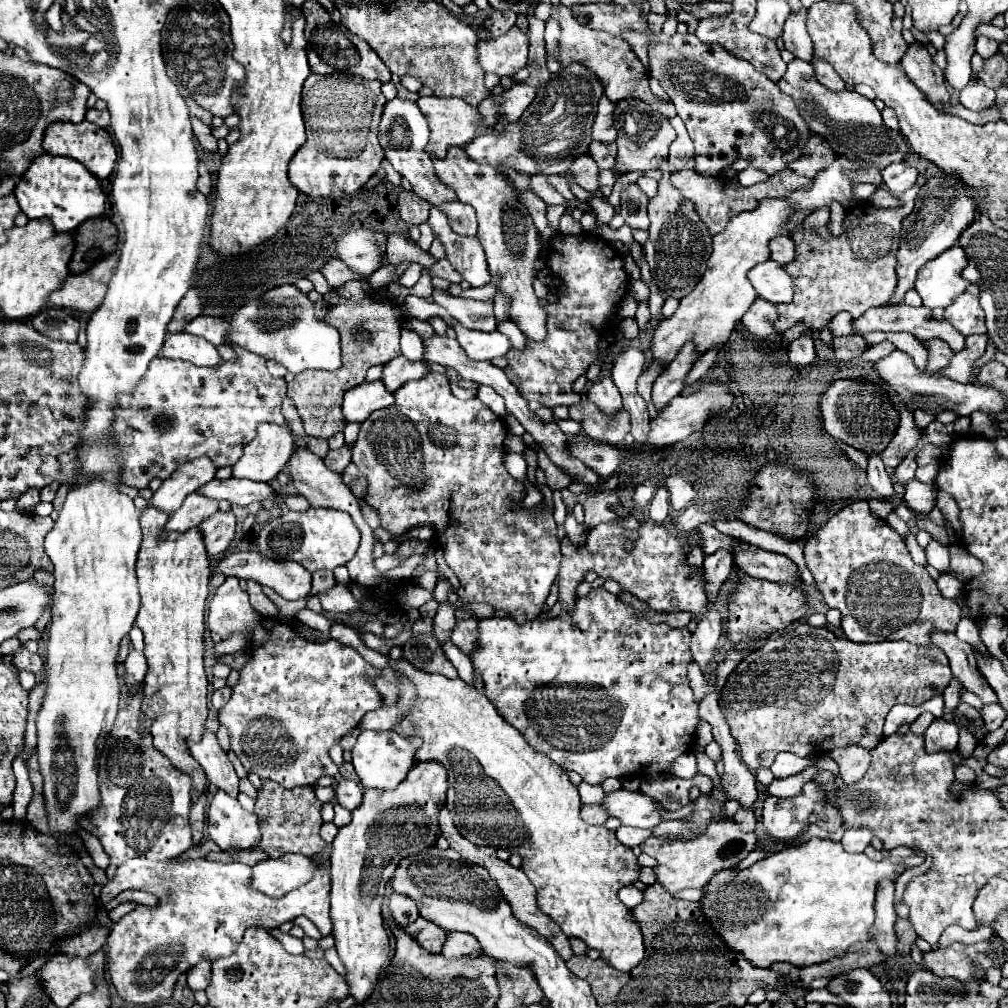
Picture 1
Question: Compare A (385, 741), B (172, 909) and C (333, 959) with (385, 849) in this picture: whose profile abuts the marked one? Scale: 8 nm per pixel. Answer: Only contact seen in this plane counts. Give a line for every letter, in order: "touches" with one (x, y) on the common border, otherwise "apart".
A: touches (395, 786)
B: touches (330, 897)
C: touches (341, 961)

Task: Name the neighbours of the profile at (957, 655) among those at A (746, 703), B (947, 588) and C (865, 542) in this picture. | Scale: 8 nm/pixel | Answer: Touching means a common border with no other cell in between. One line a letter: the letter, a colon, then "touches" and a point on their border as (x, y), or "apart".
A: touches (946, 657)
B: apart
C: touches (939, 632)

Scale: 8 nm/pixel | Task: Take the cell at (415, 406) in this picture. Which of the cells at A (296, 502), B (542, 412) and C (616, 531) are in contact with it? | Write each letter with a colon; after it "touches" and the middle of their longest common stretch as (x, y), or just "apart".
A: apart
B: apart
C: touches (560, 559)

